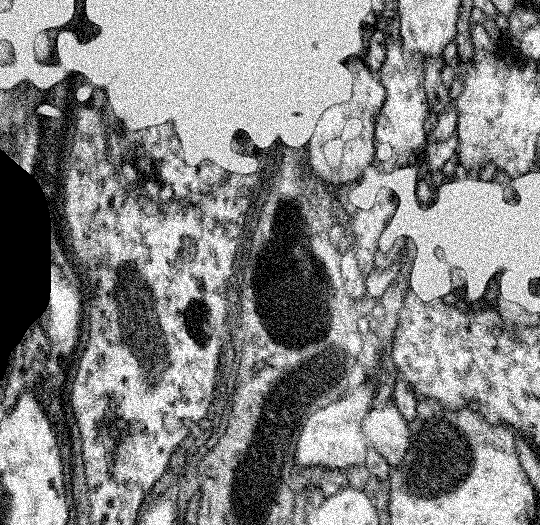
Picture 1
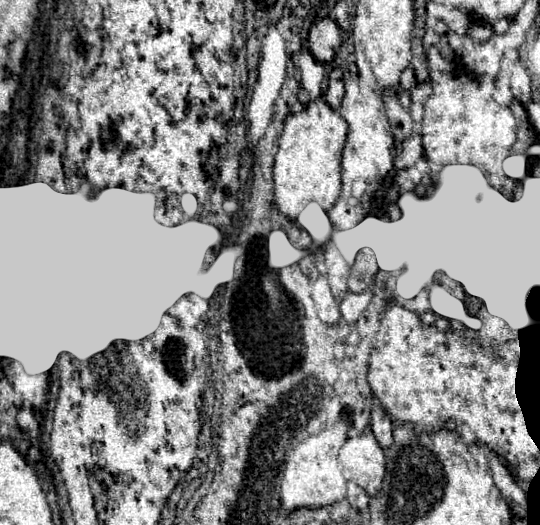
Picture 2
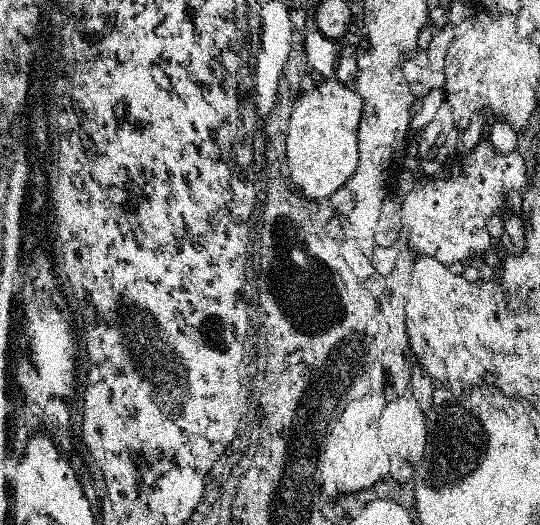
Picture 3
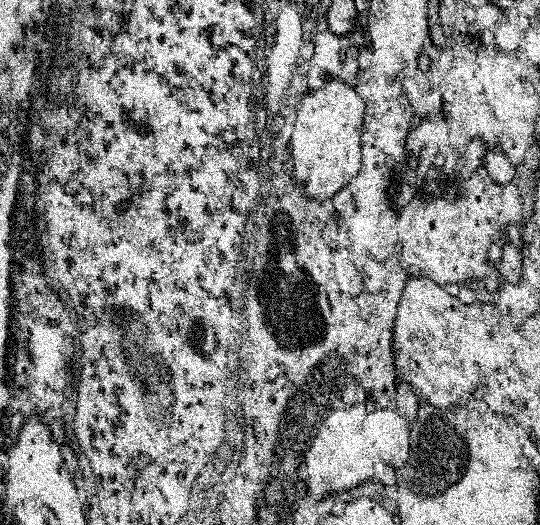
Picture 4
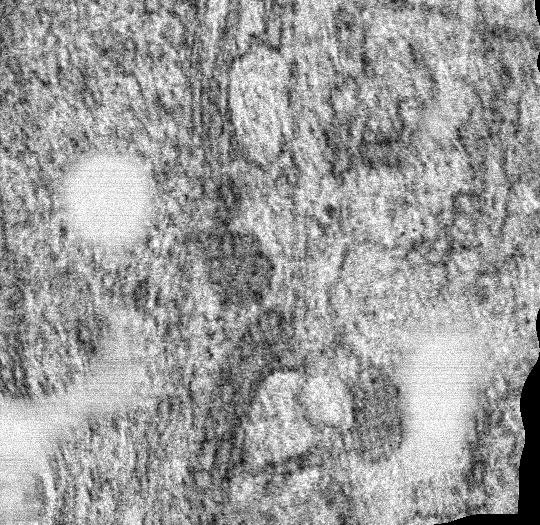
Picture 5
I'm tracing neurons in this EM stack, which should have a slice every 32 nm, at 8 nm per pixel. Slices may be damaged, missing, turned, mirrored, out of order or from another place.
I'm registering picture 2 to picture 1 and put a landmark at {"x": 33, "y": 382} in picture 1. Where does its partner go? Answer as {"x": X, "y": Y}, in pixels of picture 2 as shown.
{"x": 9, "y": 436}

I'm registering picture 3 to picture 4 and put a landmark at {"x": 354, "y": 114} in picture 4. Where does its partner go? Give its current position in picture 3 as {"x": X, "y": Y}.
{"x": 351, "y": 114}

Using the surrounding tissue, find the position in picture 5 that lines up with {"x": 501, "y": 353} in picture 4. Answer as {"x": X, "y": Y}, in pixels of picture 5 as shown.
{"x": 449, "y": 308}

